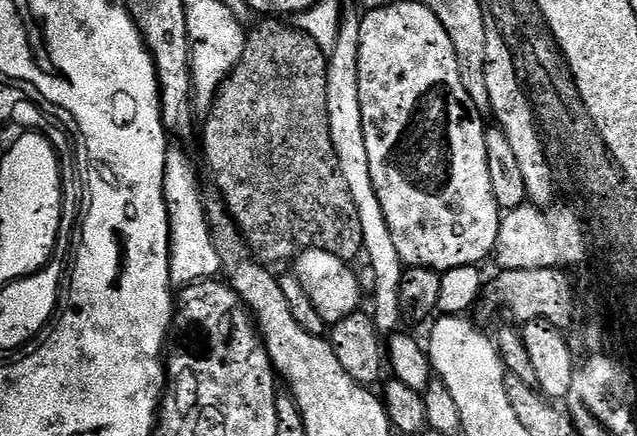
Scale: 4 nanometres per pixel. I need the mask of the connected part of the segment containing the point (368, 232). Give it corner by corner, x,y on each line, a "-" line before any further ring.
340,38
333,49
333,55
327,66
327,117
329,118
329,134
333,138
333,150
337,154
337,162
341,174
345,178
345,186
349,186
349,194
353,194
353,202
357,206
357,218
361,222
363,235
363,252
371,263
371,272
375,275
375,312
374,324
380,333
391,334
396,331
399,320
404,319
400,306
399,290
401,278
405,271
403,260
397,254
397,246
393,246
393,236
389,234
389,226
385,222
385,214
375,193
373,180
369,174
369,156
365,150
363,138
363,119
359,106
359,79
357,78
356,58
358,41
351,38

